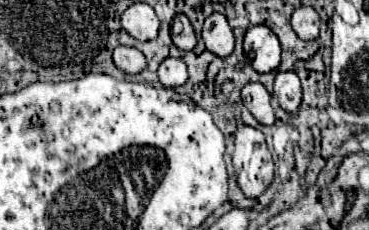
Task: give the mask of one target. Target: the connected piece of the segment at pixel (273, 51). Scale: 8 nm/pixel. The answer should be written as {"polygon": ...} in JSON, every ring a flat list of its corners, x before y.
{"polygon":[[265,25,249,27,245,33,243,49,249,65,257,73,269,73,279,67,281,47,279,47,277,35,269,27]]}

